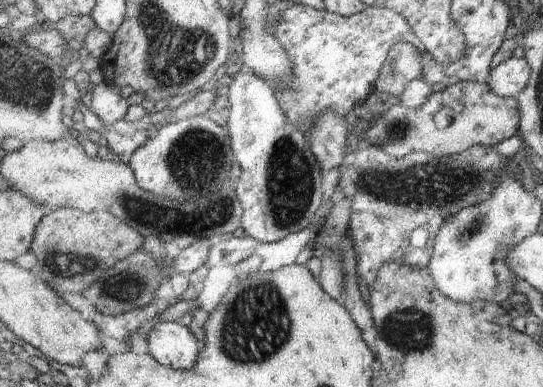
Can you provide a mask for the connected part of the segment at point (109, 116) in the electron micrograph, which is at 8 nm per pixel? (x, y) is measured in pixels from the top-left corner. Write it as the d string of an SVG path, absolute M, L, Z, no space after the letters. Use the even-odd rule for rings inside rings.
M105 82L95 86L94 98L91 108L94 112L103 118L107 125L113 125L129 114L129 98L121 94L120 87L114 83Z

